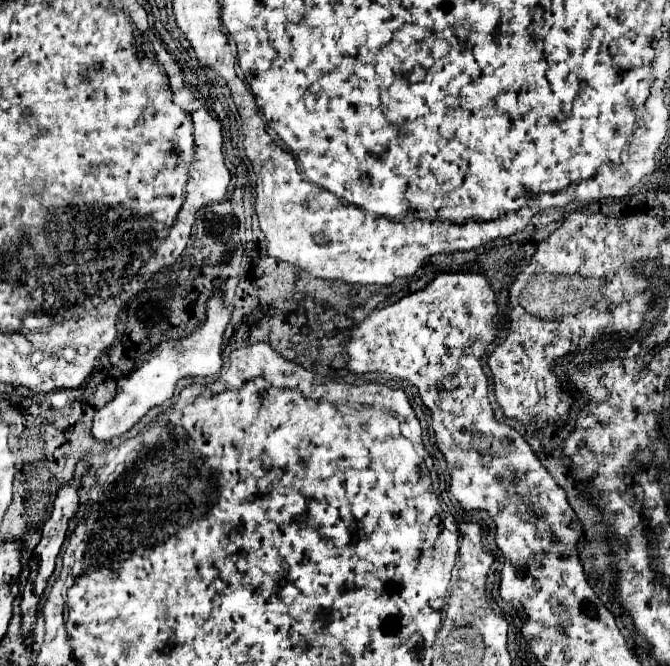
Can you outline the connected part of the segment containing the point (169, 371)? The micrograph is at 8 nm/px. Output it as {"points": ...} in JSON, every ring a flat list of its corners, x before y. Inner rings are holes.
{"points":[[216,290,206,302,206,320,202,326,198,326,192,334,184,338,160,342,152,352,144,354,144,362,140,362,136,370,132,370,130,374,118,380,116,398,96,412,92,436,98,440,112,440,128,432,150,408,172,398,176,382,180,378,214,376,222,368,220,344,222,344,222,336,230,318,232,318,232,304,224,304,220,290]]}

